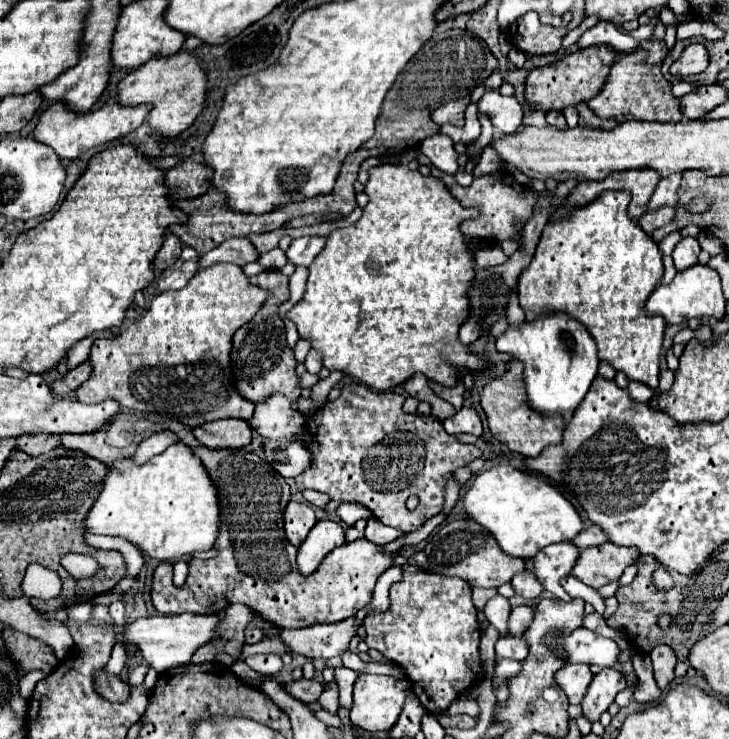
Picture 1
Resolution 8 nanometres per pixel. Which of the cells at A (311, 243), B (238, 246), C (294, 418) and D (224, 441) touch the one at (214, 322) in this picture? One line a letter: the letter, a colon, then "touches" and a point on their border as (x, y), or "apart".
A: apart
B: touches (220, 262)
C: touches (253, 412)
D: touches (222, 418)

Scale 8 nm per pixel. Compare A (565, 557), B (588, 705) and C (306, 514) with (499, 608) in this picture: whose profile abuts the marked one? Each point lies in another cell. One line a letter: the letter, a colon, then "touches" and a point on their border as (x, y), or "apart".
A: apart
B: apart
C: apart

